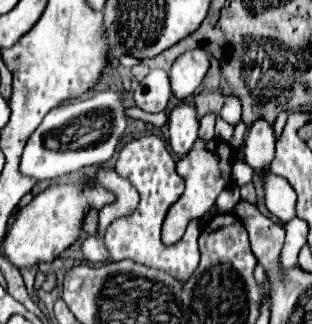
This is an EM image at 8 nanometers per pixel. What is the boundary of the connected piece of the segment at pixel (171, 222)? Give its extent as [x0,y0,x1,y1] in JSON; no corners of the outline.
[161,138,233,244]

